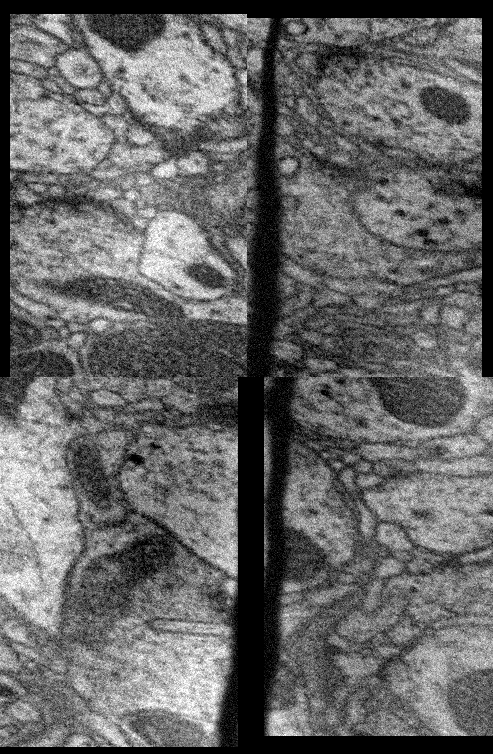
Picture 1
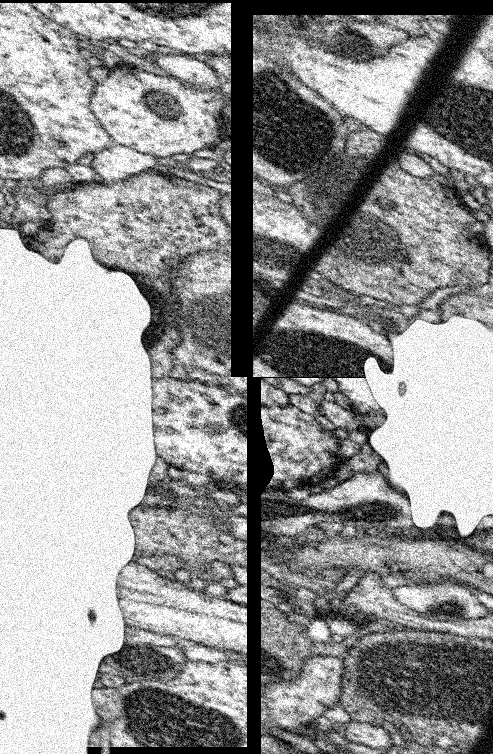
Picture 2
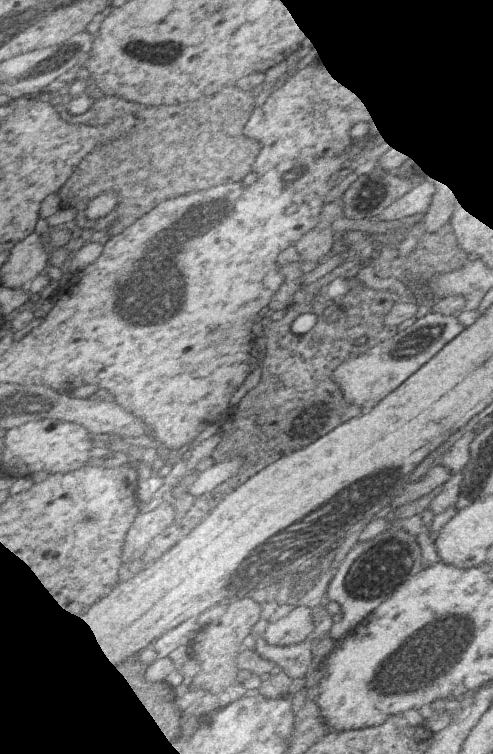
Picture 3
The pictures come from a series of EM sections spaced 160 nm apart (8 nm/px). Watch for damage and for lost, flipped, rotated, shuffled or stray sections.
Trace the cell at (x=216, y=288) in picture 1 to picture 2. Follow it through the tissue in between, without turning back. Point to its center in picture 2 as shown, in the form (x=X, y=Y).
(x=444, y=601)

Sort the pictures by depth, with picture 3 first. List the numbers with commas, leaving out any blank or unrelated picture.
3, 2, 1

